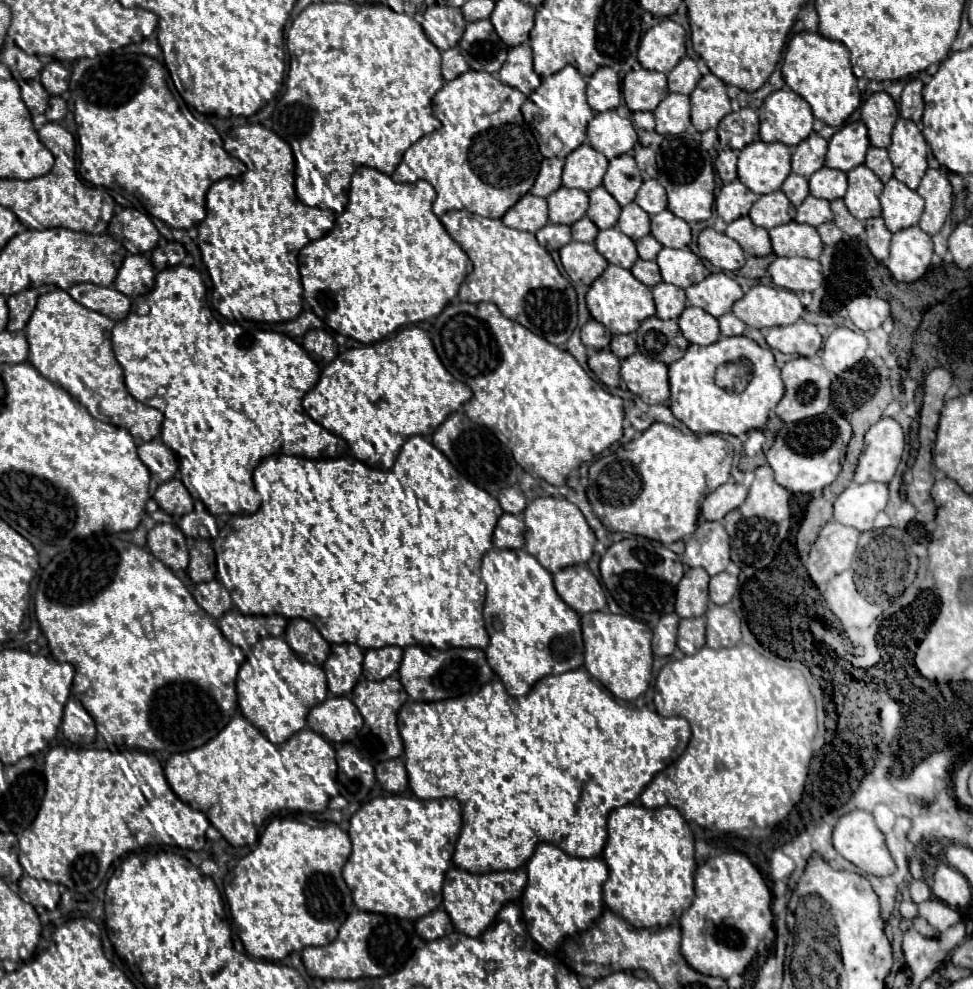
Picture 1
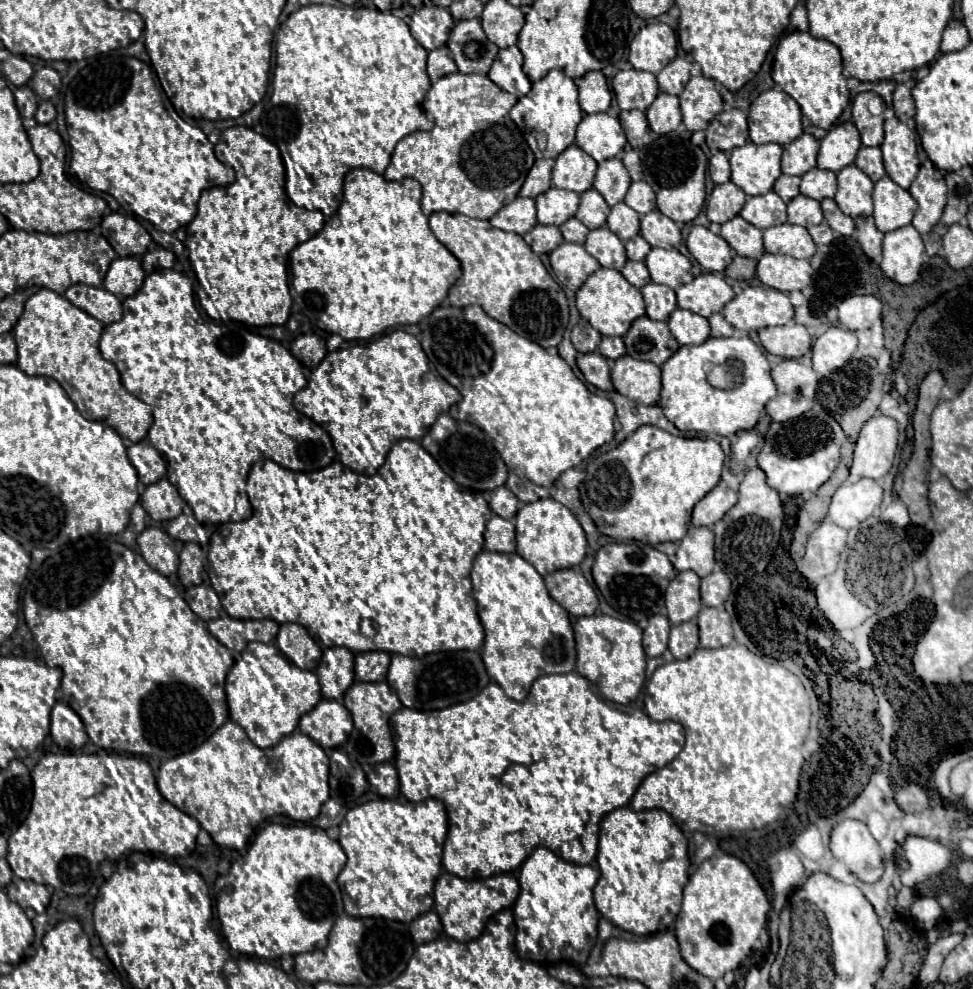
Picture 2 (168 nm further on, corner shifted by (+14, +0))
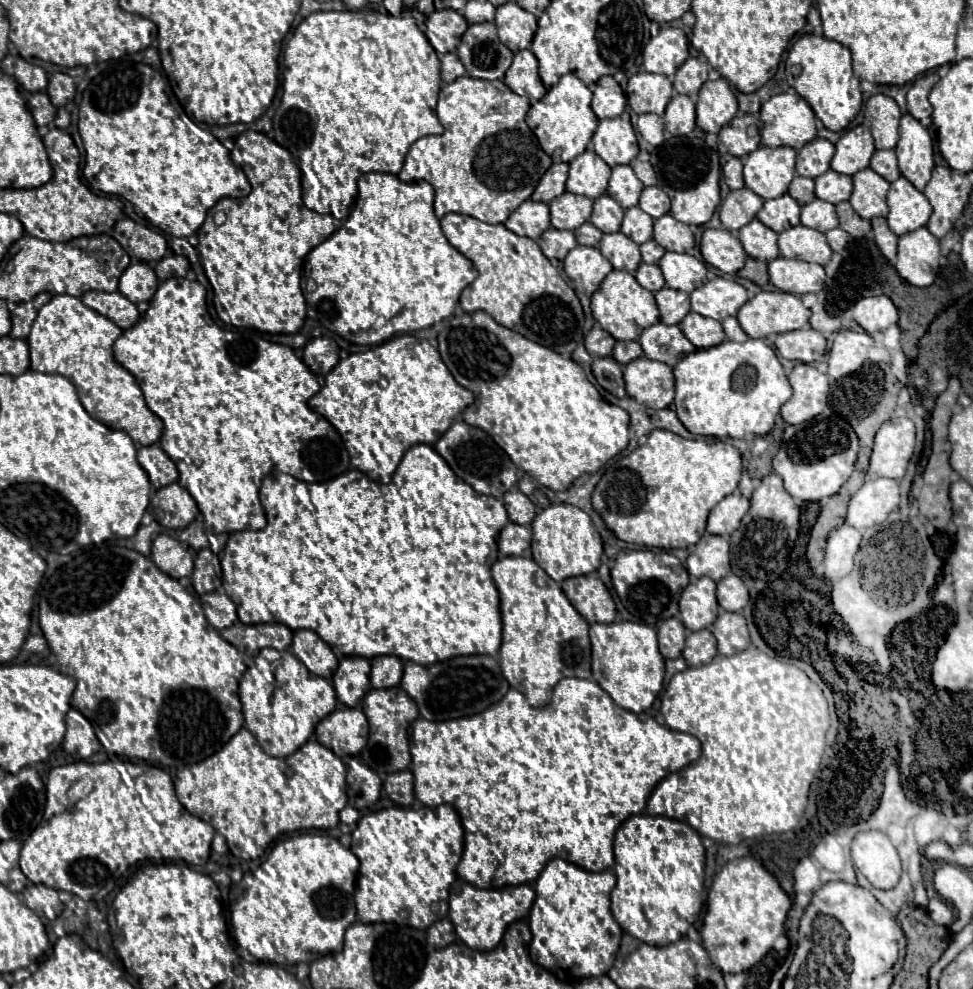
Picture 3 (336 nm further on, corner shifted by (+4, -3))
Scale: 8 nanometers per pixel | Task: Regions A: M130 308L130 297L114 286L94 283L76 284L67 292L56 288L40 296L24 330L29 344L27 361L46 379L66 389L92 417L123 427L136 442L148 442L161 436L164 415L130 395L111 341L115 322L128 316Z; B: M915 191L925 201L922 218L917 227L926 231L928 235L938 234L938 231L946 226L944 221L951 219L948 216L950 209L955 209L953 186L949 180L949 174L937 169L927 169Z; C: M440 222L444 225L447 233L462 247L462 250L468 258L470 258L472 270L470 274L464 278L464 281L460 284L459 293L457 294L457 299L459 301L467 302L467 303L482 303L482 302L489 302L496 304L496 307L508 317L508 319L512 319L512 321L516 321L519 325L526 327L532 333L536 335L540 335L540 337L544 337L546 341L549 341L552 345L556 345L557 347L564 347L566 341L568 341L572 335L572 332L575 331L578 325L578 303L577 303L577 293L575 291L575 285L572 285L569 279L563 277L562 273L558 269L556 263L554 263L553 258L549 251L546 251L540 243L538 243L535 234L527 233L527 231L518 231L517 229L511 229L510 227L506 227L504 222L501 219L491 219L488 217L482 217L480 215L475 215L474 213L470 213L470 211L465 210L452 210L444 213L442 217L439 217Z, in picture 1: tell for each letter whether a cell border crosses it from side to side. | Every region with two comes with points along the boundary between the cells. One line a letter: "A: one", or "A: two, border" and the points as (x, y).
A: two, border (67, 291), (77, 302), (105, 314), (114, 322)
B: one
C: one

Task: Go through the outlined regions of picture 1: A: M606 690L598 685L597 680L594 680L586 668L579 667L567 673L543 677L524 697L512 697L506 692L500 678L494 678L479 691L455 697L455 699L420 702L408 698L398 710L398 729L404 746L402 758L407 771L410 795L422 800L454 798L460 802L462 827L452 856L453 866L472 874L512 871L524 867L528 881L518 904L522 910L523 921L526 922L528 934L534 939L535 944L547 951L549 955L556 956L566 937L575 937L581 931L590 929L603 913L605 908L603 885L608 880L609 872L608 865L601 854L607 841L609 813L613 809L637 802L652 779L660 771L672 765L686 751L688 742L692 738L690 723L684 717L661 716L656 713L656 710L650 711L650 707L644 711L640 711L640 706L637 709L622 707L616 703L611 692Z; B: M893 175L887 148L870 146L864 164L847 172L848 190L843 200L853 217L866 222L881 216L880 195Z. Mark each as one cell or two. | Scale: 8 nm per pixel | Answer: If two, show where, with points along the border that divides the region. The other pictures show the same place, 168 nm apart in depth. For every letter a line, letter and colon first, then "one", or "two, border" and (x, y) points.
A: two, border (600, 857), (572, 856), (551, 842), (541, 842), (533, 850), (524, 866)
B: two, border (862, 164), (865, 164), (884, 184)

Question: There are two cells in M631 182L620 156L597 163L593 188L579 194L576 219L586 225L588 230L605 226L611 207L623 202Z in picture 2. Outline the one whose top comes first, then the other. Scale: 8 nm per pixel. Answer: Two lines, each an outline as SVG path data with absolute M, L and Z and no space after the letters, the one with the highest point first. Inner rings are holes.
M620 156L597 163L593 188L604 197L610 208L623 202L632 179Z
M594 188L584 191L584 193L579 194L579 197L579 207L575 213L576 219L586 225L588 230L605 226L611 208L604 201L604 197Z

